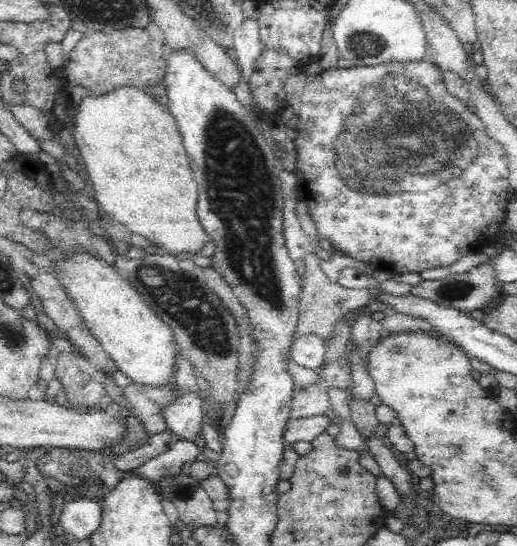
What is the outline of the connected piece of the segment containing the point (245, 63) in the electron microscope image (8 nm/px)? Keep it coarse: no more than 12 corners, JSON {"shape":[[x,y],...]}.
{"shape":[[258,20],[242,21],[233,53],[249,86],[262,53]]}

